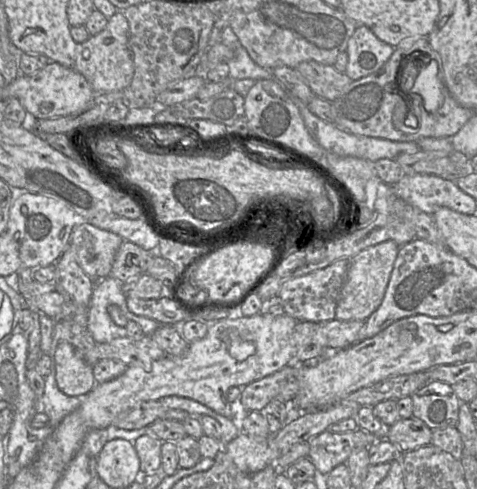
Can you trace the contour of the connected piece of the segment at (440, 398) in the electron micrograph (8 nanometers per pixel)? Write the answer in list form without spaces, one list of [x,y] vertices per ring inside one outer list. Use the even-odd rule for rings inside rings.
[[[430,381],[411,397],[412,417],[423,421],[431,430],[456,427],[461,401],[455,395],[452,385]]]

